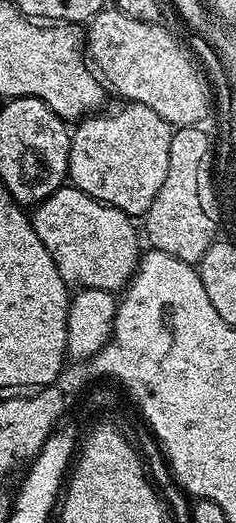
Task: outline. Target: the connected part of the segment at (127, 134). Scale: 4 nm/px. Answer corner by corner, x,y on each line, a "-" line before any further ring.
126,101
121,105
125,106
86,116
74,125
77,127
72,127
67,178
72,185
97,202
119,208
130,216
143,216
151,208
151,200
159,196
159,188
163,188
163,180
167,176
167,160
171,160
171,136
174,127
163,120
159,112
151,112
151,108
143,104

